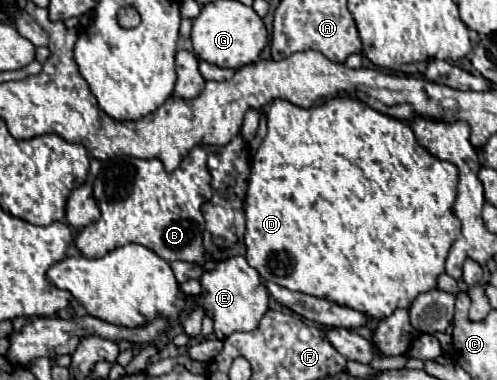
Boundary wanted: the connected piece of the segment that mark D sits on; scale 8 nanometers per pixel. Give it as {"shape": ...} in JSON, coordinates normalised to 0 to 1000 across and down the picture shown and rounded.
{"shape":[[[702,250],[670,255],[654,266],[650,276],[634,276],[622,287],[590,276],[586,266],[573,266],[573,261],[553,261],[537,297],[537,334],[541,334],[537,361],[521,382],[505,429],[501,497],[493,518],[493,576],[497,576],[497,603],[493,603],[497,671],[493,676],[501,697],[521,713],[529,739],[549,739],[586,766],[610,766],[618,776],[662,787],[670,797],[730,818],[746,839],[775,839],[803,808],[823,813],[827,792],[835,792],[843,771],[867,766],[875,755],[879,729],[895,713],[895,682],[899,682],[903,650],[928,613],[928,587],[911,566],[911,534],[920,524],[920,482],[924,482],[924,450],[911,429],[887,424],[871,413],[855,387],[847,387],[819,318],[795,313],[787,303],[771,303],[746,287],[738,271]]]}

